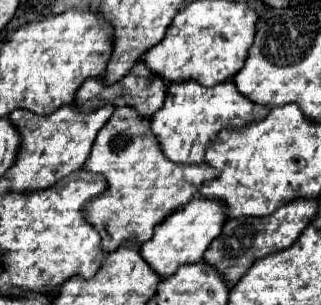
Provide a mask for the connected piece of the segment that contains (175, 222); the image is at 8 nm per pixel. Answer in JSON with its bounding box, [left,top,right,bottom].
[140,197,226,277]

